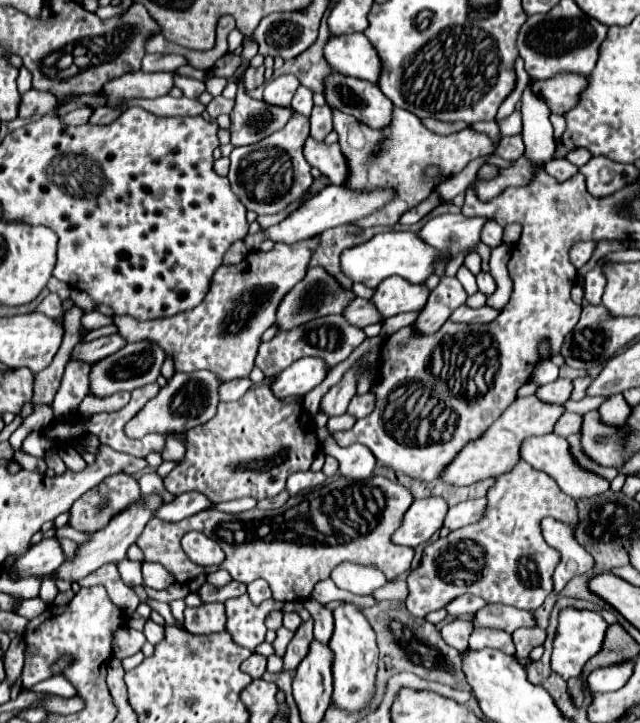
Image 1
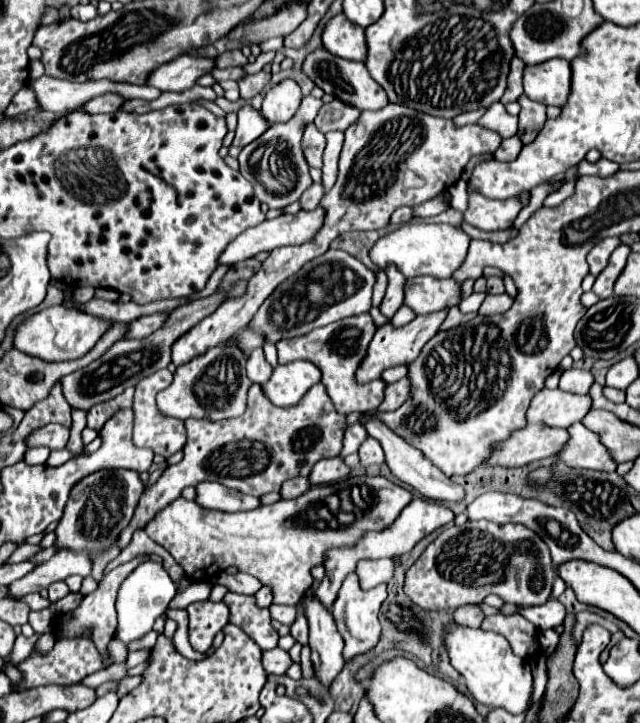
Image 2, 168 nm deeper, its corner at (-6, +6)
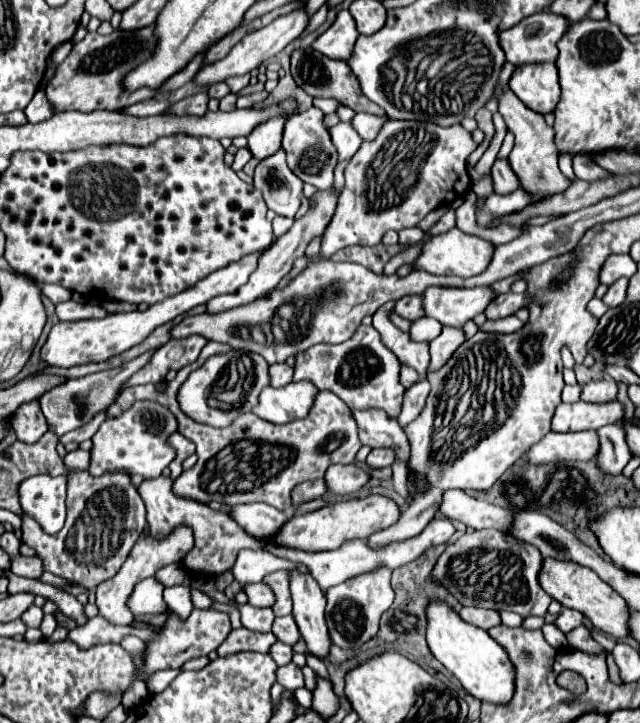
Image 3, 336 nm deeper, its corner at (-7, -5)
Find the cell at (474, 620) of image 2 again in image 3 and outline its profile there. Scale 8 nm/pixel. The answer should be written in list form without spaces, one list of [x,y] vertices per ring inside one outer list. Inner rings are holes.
[[[464,606],[460,610],[460,616],[468,622],[468,624],[476,624],[484,630],[490,630],[492,626],[498,626],[502,620],[500,620],[500,614],[496,610],[486,610],[486,608],[470,608],[470,606]]]

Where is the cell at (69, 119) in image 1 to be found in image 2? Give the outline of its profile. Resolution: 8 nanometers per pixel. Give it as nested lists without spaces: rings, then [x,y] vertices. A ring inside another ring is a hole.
[[[107,93],[103,97],[95,97],[95,99],[87,101],[83,105],[83,111],[85,113],[115,113],[123,101],[125,99],[115,95],[115,93]]]

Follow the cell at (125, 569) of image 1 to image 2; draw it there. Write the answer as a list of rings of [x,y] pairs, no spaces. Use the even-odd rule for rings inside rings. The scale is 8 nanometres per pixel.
[[[143,561],[141,565],[137,565],[119,589],[119,599],[117,599],[119,623],[117,623],[115,637],[125,647],[129,647],[129,643],[133,643],[133,641],[141,639],[143,635],[147,635],[153,629],[155,619],[165,613],[165,609],[167,609],[167,605],[173,597],[175,597],[175,583],[171,581],[171,577],[167,575],[167,571],[163,569],[161,563]]]

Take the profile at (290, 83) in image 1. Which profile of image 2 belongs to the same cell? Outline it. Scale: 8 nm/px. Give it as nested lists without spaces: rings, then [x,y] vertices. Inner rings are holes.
[[[287,77],[267,91],[267,95],[263,99],[261,113],[267,117],[267,121],[271,125],[273,123],[283,123],[295,113],[301,99],[303,99],[301,87],[297,85],[297,81]]]

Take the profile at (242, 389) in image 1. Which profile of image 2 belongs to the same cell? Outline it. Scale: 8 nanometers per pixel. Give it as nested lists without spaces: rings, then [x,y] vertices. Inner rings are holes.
[[[253,349],[251,351],[249,361],[245,365],[245,371],[247,371],[249,381],[253,381],[253,383],[261,383],[263,385],[265,381],[269,381],[273,367],[263,359],[263,349]]]

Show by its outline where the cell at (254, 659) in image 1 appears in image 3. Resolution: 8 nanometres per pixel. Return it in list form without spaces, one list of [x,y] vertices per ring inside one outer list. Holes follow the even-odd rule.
[[[288,664],[288,666],[282,666],[278,668],[276,672],[278,676],[278,682],[286,688],[286,690],[298,690],[304,686],[304,676],[302,676],[302,668],[298,668],[296,664]]]

